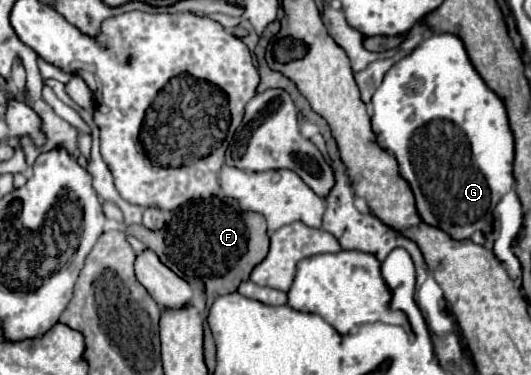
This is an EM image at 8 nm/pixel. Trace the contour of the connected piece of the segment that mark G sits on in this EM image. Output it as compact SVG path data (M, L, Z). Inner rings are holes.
M432 34L418 44L412 54L396 62L386 74L382 84L372 96L371 125L378 144L392 152L400 166L400 176L410 184L416 196L416 208L420 218L444 230L454 240L466 240L476 230L482 230L492 218L498 200L512 190L514 176L514 136L508 126L508 116L502 100L486 86L480 74L474 70L464 44L454 34ZM420 76L424 90L416 96L400 92L406 80Z

